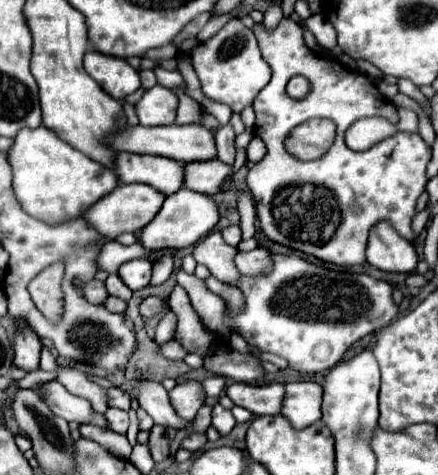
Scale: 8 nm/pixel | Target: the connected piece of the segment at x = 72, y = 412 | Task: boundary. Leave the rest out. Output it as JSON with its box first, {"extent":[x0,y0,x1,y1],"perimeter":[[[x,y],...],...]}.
{"extent":[39,380,109,428],"perimeter":[[[57,380],[45,382],[39,390],[41,390],[41,396],[43,396],[45,404],[51,408],[51,412],[65,418],[67,422],[97,424],[97,426],[103,426],[103,428],[109,426],[105,422],[103,414],[93,412],[91,404],[85,398],[69,394],[61,382],[57,382]]]}

